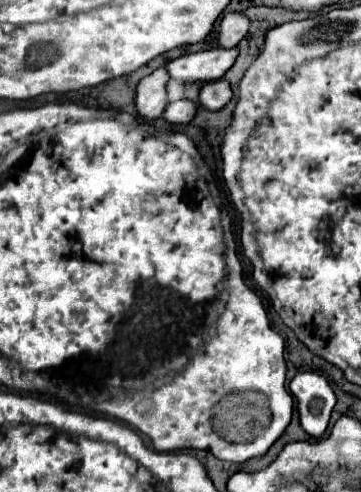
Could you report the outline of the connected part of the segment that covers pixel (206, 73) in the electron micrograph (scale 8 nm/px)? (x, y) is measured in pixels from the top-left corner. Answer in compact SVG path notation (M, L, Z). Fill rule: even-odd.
M213 48L205 52L193 52L169 62L167 70L175 80L211 82L223 78L223 74L233 66L237 54L239 54L237 48L229 48L229 50Z

